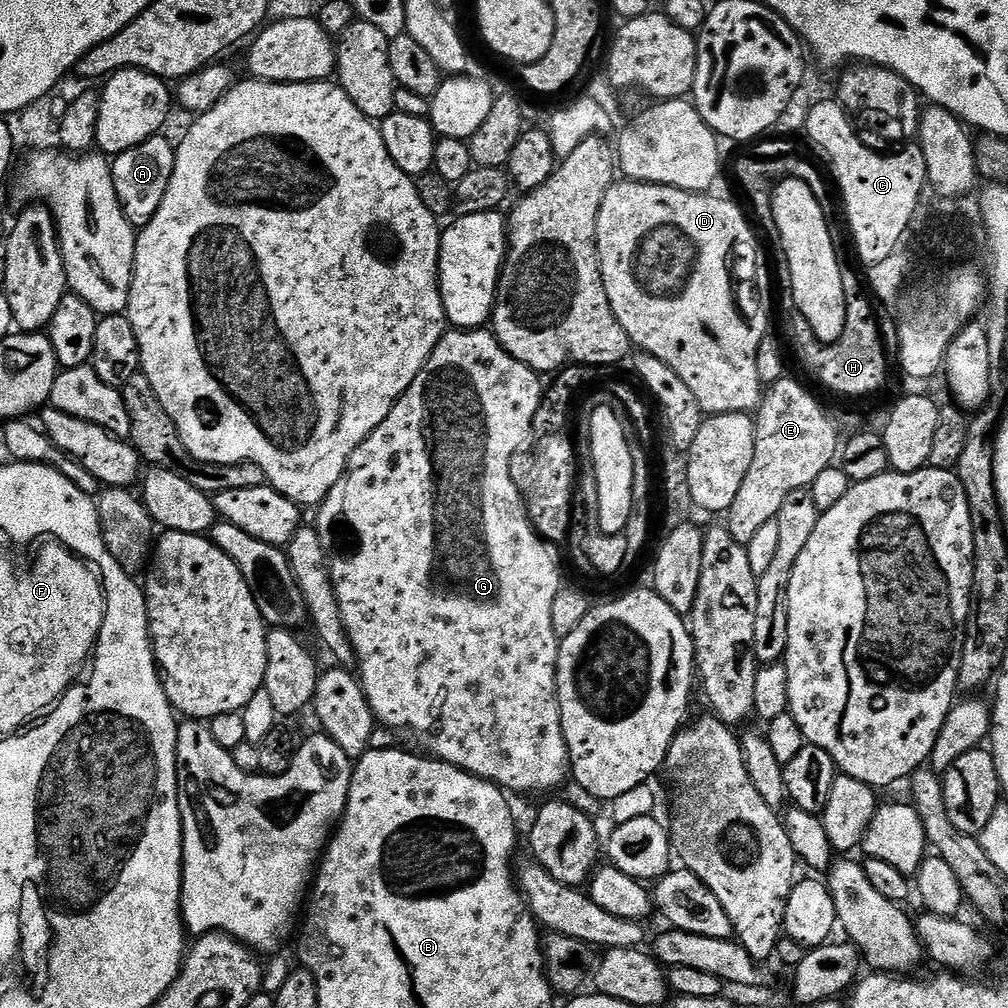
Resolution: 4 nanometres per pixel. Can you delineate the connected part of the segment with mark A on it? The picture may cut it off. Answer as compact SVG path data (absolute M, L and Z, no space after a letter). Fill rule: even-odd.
M164 134L152 136L142 142L142 146L134 146L134 150L126 150L111 161L114 190L126 218L133 226L146 225L150 218L154 218L154 214L158 214L158 206L162 206L162 198L166 198L170 178L174 174L175 161L175 147Z

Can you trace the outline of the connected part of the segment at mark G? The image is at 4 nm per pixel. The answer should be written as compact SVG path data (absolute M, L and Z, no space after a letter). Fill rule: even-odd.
M445 331L444 337L441 338L436 349L430 354L430 358L424 364L424 369L418 374L418 378L414 378L412 385L400 395L400 399L397 400L396 405L390 410L386 422L382 422L382 426L375 428L362 442L362 446L358 446L358 450L354 450L354 454L348 463L348 469L344 471L342 478L338 478L338 482L334 482L334 490L330 490L330 494L326 494L324 501L315 509L316 521L314 521L316 533L318 538L322 540L322 546L327 556L328 571L332 574L334 594L338 598L338 610L342 610L342 622L346 626L348 637L354 646L354 654L356 655L356 663L358 665L358 679L362 690L366 694L366 698L370 702L370 710L375 714L377 721L383 727L385 724L388 728L409 728L412 732L433 731L428 736L429 750L427 749L427 751L435 759L442 760L446 764L453 764L454 767L461 768L463 772L468 772L472 776L489 780L490 783L498 785L499 788L503 788L509 793L552 792L564 779L567 781L570 776L568 747L566 746L566 738L562 734L562 714L560 713L560 703L556 697L556 663L558 662L560 640L554 634L554 621L550 618L551 610L554 607L554 598L558 598L562 587L562 581L560 581L560 560L556 557L555 550L548 545L551 543L533 528L532 521L528 519L528 512L524 508L524 499L521 498L520 491L516 485L514 463L512 464L516 451L524 443L527 445L533 439L538 406L542 399L542 383L540 384L540 380L541 377L533 368L526 367L522 362L518 362L518 358L511 356L496 341L496 337L492 335L491 331Z

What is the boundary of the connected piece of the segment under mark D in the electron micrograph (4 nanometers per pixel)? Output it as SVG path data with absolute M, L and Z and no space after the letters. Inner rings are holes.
M621 179L613 182L610 190L606 190L606 198L602 198L602 206L598 210L598 226L596 227L596 249L602 270L602 282L606 286L606 294L610 298L610 306L616 315L616 321L626 330L629 341L639 351L648 352L654 358L666 362L686 386L698 398L700 411L708 416L721 416L731 412L755 413L762 399L762 385L758 378L758 346L762 346L764 337L769 335L768 300L764 297L764 288L768 284L768 268L760 257L760 248L756 245L756 236L748 225L749 217L732 200L723 200L720 196L702 192L687 192L681 188L671 188L661 184L643 184L637 180ZM745 272L748 281L739 284L736 276Z

